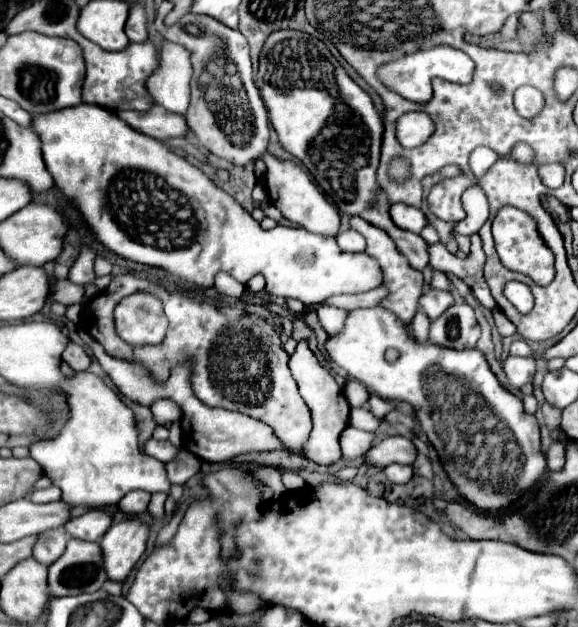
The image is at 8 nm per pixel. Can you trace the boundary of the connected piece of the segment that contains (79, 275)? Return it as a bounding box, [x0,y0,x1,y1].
[70,246,98,298]

